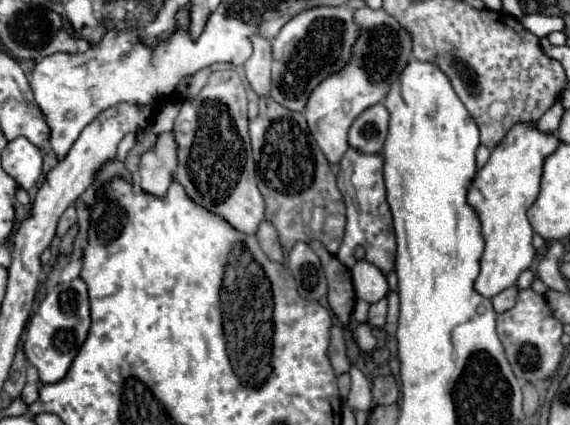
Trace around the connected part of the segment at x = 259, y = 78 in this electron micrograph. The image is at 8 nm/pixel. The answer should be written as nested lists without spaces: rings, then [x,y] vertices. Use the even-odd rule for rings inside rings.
[[[250,37],[254,53],[244,63],[246,79],[258,97],[270,93],[270,67],[272,67],[272,41],[266,37]]]

